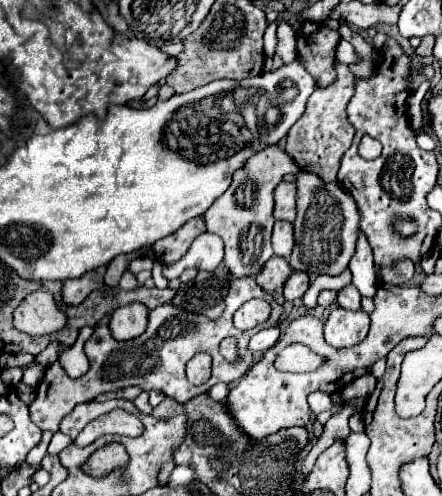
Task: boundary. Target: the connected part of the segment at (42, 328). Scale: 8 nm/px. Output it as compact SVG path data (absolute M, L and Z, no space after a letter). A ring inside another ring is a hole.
M34 291L14 311L14 327L28 335L47 335L66 324L67 317L54 303L54 297L46 291Z

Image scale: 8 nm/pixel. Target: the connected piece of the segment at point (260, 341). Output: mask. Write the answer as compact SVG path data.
M262 329L250 339L250 349L254 353L264 353L276 345L278 337L280 337L280 329Z

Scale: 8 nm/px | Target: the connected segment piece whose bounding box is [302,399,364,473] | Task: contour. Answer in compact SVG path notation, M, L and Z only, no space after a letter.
M348 399L348 401L346 401L346 409L344 409L340 415L330 417L330 419L326 421L324 431L322 431L318 443L310 449L310 453L308 453L308 457L306 457L306 461L304 461L302 473L310 473L312 467L314 467L316 457L318 457L322 451L326 451L334 441L338 441L338 439L344 441L344 439L350 435L348 419L350 419L350 415L354 413L352 409L358 409L358 407L362 407L362 405L364 405L364 399Z

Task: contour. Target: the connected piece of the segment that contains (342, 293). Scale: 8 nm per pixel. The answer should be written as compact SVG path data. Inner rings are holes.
M346 285L344 289L338 291L338 305L344 307L344 309L350 309L350 311L356 311L360 309L360 293L354 285Z

